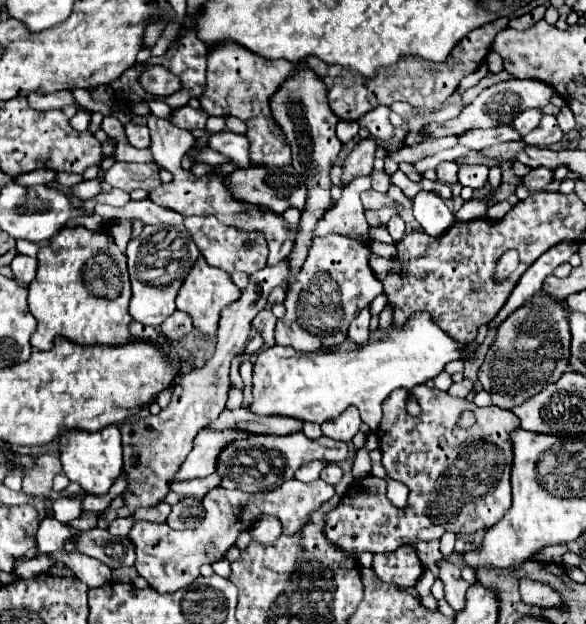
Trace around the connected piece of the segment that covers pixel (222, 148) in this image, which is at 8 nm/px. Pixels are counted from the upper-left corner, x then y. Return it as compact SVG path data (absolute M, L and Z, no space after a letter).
M223 131L223 133L217 133L217 135L211 137L209 147L219 151L219 153L225 153L239 167L249 167L251 165L251 161L249 161L249 141L247 141L245 135Z

